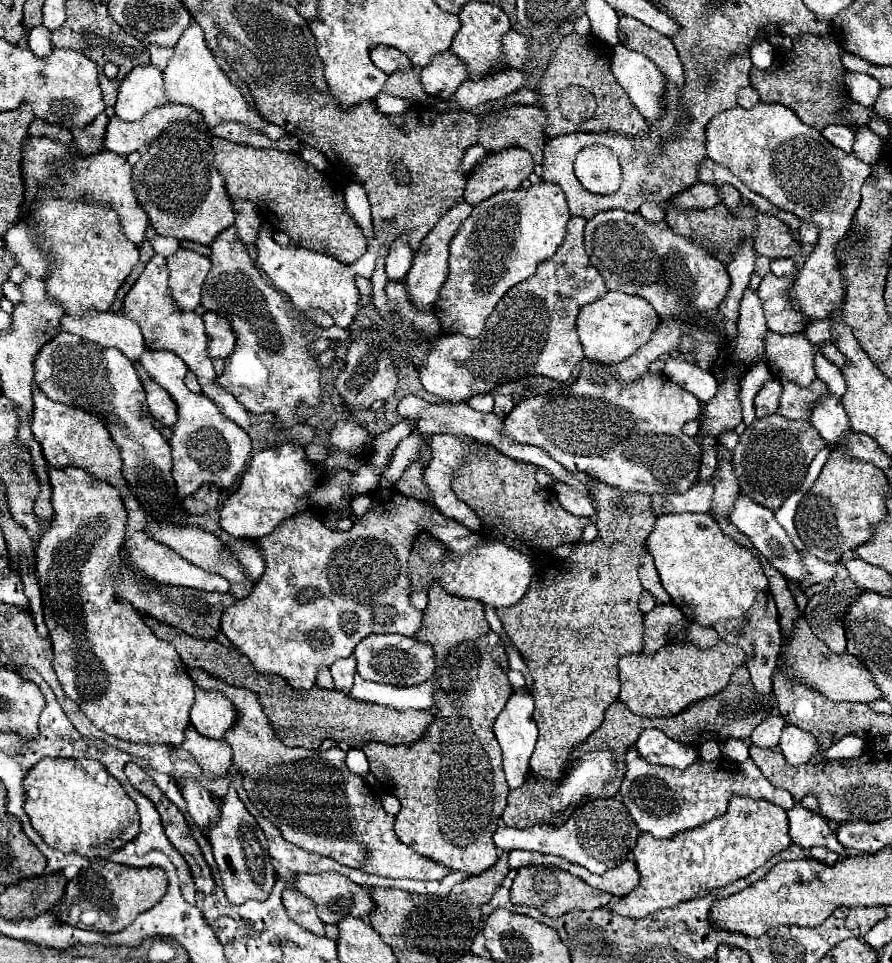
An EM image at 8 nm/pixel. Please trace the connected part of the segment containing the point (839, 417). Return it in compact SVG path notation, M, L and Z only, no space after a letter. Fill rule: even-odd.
M830 392L820 396L818 402L814 402L808 420L832 446L838 444L850 430L850 418L842 406L842 400Z

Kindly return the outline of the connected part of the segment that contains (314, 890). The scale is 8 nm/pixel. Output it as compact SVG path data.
M324 872L324 874L296 874L294 886L306 894L308 898L314 900L316 908L318 908L318 916L326 922L326 924L338 924L342 918L346 916L354 916L354 918L362 918L368 920L370 912L374 910L374 900L368 888L354 884L352 880L348 880L342 874L336 872Z

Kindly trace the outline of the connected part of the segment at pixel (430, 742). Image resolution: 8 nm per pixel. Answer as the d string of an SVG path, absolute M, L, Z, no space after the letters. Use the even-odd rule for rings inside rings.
M438 584L428 590L428 608L424 610L422 628L414 636L434 648L436 662L436 692L434 706L436 716L426 728L426 734L412 744L376 744L366 742L362 746L370 770L382 782L382 788L400 800L400 812L396 814L396 834L404 844L410 844L418 854L446 864L452 870L468 874L480 874L494 866L498 860L498 848L492 840L494 828L506 808L508 784L502 770L502 750L492 732L492 724L512 694L508 682L508 658L498 634L494 634L484 618L484 604L478 600L464 600L448 594Z

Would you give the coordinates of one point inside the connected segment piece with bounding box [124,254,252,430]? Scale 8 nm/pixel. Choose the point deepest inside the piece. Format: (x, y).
(165, 327)

